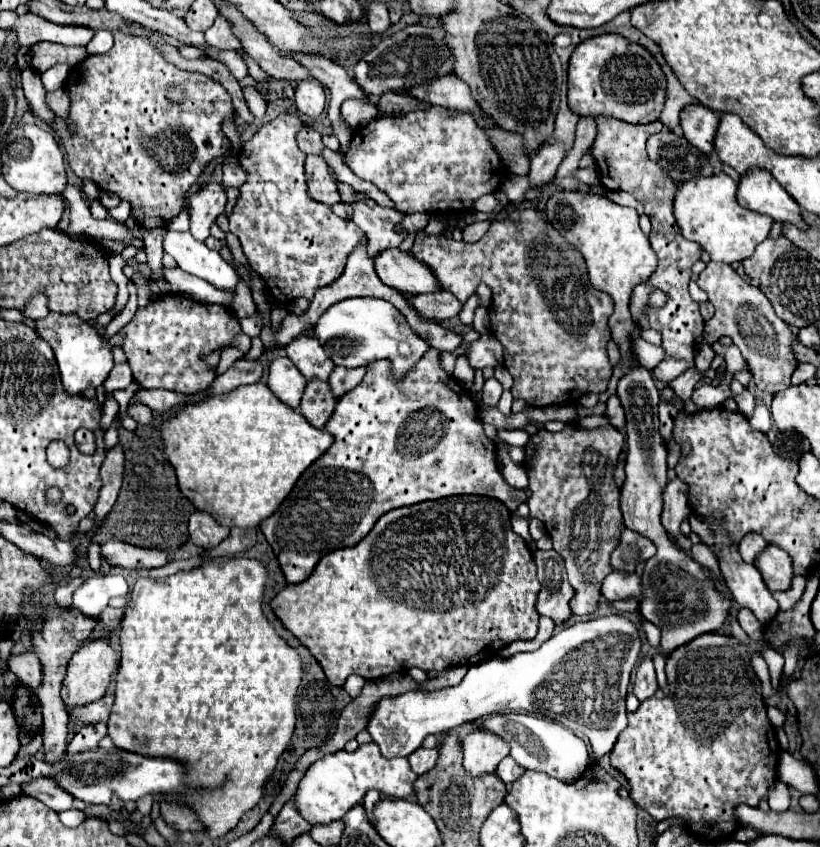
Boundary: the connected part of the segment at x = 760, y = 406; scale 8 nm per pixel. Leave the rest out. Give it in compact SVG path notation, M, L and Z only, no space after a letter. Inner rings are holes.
M762 401L756 403L756 409L754 409L754 413L752 413L752 417L750 417L748 421L750 421L750 425L752 425L754 429L758 429L758 431L762 431L762 433L768 433L770 427L772 427L770 411L768 411L768 407L766 407Z

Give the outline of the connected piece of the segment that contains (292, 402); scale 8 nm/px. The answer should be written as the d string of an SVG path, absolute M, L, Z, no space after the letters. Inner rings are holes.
M278 357L270 363L268 387L280 401L290 405L292 409L298 409L304 385L306 377L294 367L294 363L288 357Z

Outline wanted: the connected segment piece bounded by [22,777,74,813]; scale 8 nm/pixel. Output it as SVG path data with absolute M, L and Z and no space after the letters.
M42 777L42 779L36 779L32 783L22 785L22 791L26 795L32 795L32 797L40 799L44 805L54 809L56 813L72 809L72 803L74 803L74 797L68 791L64 791L54 779L50 781L48 777Z

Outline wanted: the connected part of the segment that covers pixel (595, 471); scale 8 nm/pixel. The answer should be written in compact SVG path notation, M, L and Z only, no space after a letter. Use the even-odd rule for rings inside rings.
M566 425L558 433L550 433L540 429L530 437L526 445L524 469L528 471L530 491L528 507L530 517L536 517L544 523L546 533L554 541L554 549L562 555L568 571L568 581L576 589L574 599L570 601L570 609L574 615L588 615L596 609L600 601L600 581L612 571L610 555L620 543L620 535L626 529L620 511L620 489L614 483L614 469L618 463L618 455L624 447L624 437L618 429L606 425L598 429L582 429L578 425Z

